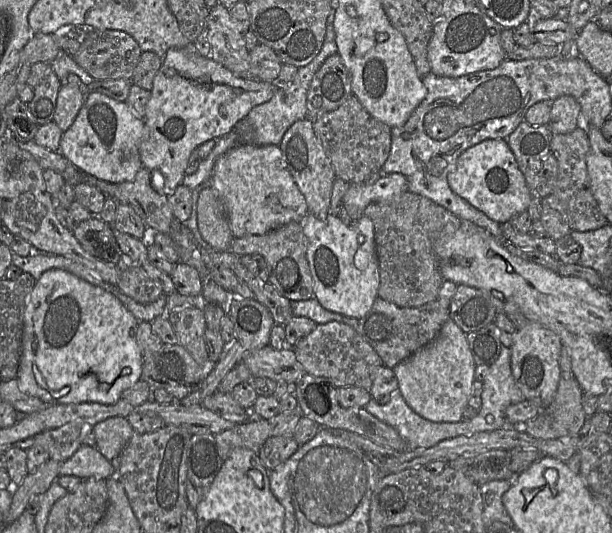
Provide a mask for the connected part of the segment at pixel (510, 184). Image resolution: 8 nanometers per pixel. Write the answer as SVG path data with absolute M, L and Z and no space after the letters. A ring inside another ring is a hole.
M487 139L466 149L447 179L455 194L499 224L527 211L534 195L505 139Z

